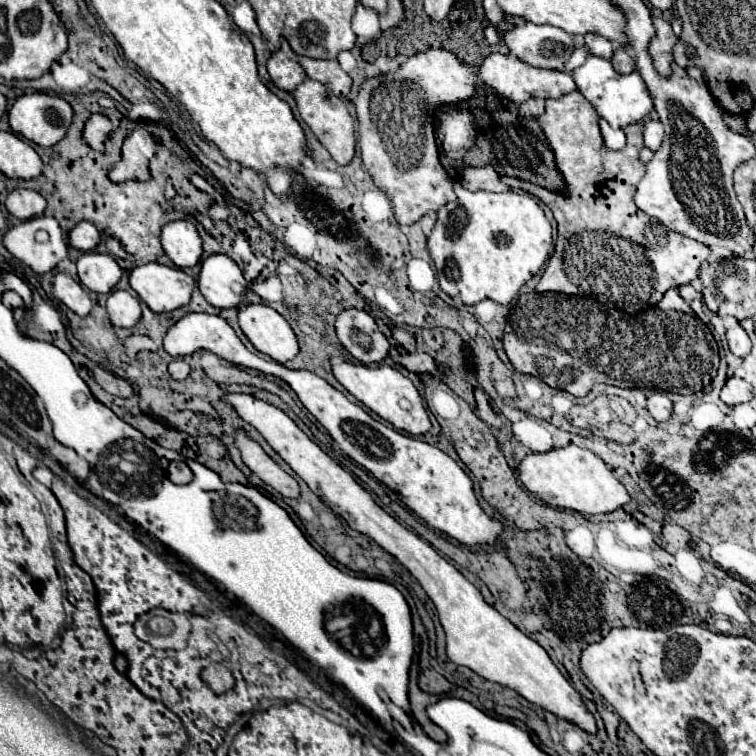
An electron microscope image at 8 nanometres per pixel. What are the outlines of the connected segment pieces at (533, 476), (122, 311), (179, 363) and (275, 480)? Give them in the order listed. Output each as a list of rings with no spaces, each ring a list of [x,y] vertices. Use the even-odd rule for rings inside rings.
[[[576,445],[552,447],[546,453],[530,453],[518,465],[518,477],[530,493],[540,501],[558,509],[574,509],[584,515],[610,513],[630,501],[622,483],[612,475],[612,469],[588,449]]]
[[[112,291],[106,301],[106,311],[116,327],[134,327],[140,319],[140,303],[128,291]]]
[[[174,359],[174,361],[168,365],[168,373],[170,373],[174,379],[186,379],[188,373],[190,373],[190,365],[184,363],[182,359]]]
[[[236,431],[236,447],[242,453],[244,463],[270,487],[274,487],[284,497],[300,497],[300,485],[292,475],[288,475],[278,463],[274,463],[258,443],[248,439],[242,431]]]

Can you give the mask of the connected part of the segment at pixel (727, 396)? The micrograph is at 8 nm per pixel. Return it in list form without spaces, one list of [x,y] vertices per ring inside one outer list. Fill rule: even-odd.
[[[730,377],[726,385],[720,391],[720,399],[726,405],[738,405],[738,403],[748,403],[752,399],[752,385],[746,383],[740,377]]]

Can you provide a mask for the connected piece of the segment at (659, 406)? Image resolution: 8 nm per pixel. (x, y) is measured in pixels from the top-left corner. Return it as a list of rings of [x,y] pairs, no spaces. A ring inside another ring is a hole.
[[[654,391],[648,401],[646,401],[646,409],[650,411],[650,415],[656,419],[656,421],[668,421],[670,415],[672,415],[672,401],[660,393],[660,391]]]

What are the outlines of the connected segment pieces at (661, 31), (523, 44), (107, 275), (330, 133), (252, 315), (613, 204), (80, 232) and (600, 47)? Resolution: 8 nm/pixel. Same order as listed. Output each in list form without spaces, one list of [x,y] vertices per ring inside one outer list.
[[[652,17],[652,25],[656,29],[656,35],[648,43],[648,53],[652,57],[654,69],[662,77],[672,77],[672,49],[676,45],[676,35],[670,27],[670,23],[662,17]]]
[[[526,21],[500,33],[500,37],[508,45],[510,53],[528,65],[542,69],[562,67],[574,51],[572,35],[552,25],[534,25]]]
[[[84,253],[76,267],[80,281],[94,293],[110,293],[122,275],[122,269],[108,253]]]
[[[312,79],[302,81],[302,83],[294,89],[292,95],[294,95],[294,99],[296,99],[296,107],[298,107],[300,117],[302,117],[304,123],[310,127],[310,131],[318,137],[318,141],[328,149],[330,157],[332,157],[336,163],[340,163],[340,165],[350,163],[352,157],[354,157],[356,137],[354,137],[354,119],[350,117],[344,99],[336,97],[328,87],[324,87],[324,85],[318,83],[318,81],[312,81]]]
[[[246,305],[238,311],[238,323],[250,343],[276,363],[286,363],[298,355],[298,339],[290,323],[268,305]]]
[[[580,91],[560,99],[548,99],[544,115],[536,119],[548,137],[556,169],[564,175],[564,195],[516,177],[500,177],[500,181],[510,189],[524,189],[536,195],[550,207],[558,223],[556,251],[550,257],[536,291],[584,295],[606,307],[638,313],[644,307],[656,305],[670,287],[680,287],[696,279],[700,263],[706,261],[710,249],[670,231],[636,207],[634,191],[646,173],[646,165],[638,159],[638,153],[644,147],[642,125],[628,125],[626,147],[622,151],[612,151],[602,141],[598,119],[596,109],[580,95]]]
[[[80,221],[70,233],[68,233],[68,243],[70,247],[74,249],[80,249],[80,251],[92,251],[100,241],[100,235],[98,235],[98,229],[88,223],[88,221]]]
[[[588,33],[588,35],[584,35],[584,41],[586,41],[586,47],[588,47],[590,55],[604,57],[604,59],[610,61],[610,57],[614,53],[614,45],[608,39],[604,39],[604,37],[596,35],[596,33]]]

